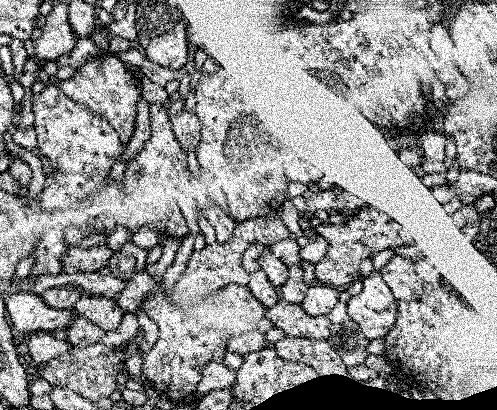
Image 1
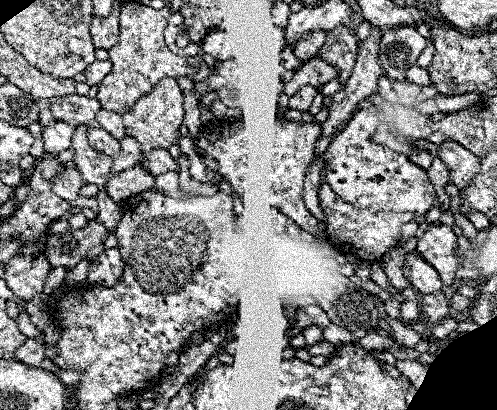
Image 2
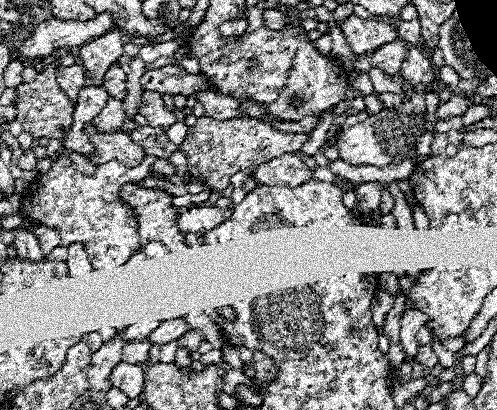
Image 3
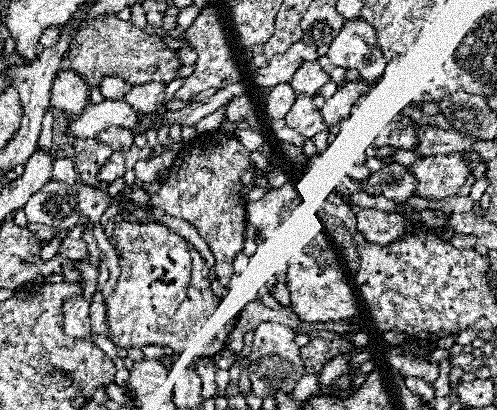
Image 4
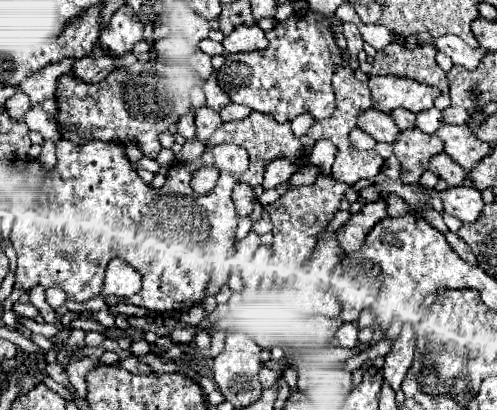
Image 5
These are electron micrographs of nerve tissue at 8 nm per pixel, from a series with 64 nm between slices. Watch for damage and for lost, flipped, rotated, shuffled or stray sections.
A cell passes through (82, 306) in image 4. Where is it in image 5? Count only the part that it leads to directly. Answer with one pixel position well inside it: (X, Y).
(399, 361)

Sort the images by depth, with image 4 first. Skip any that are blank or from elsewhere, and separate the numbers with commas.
4, 2, 1, 3, 5

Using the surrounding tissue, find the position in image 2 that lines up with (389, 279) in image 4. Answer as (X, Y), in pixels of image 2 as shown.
(136, 318)

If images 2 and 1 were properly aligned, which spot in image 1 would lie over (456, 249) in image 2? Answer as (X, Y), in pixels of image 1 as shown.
(38, 31)

